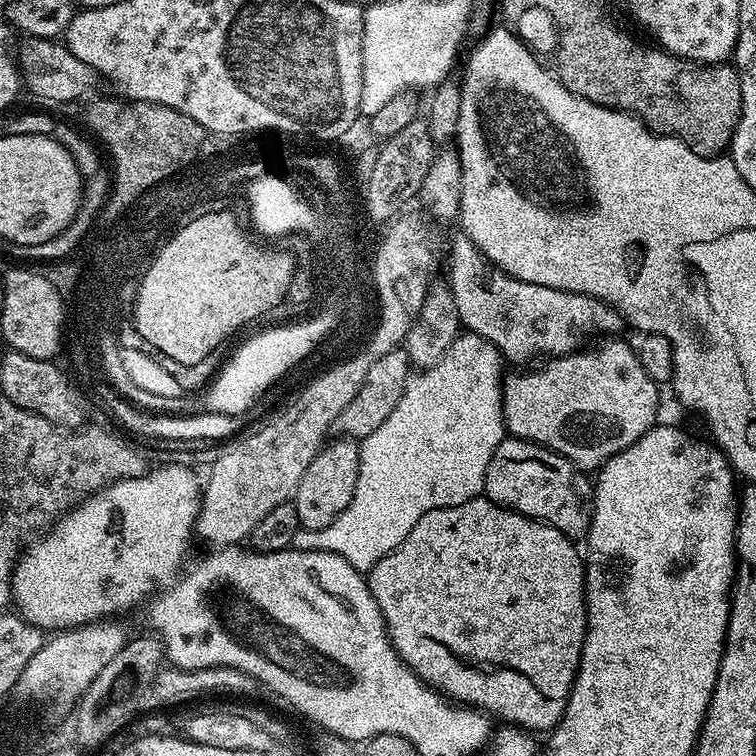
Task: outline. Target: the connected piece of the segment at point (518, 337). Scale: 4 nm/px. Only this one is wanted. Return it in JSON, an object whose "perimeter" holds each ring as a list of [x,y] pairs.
{"perimeter":[[[457,236],[448,252],[446,283],[458,302],[460,323],[467,331],[486,338],[509,365],[528,366],[541,358],[569,356],[585,343],[587,336],[616,334],[625,327],[624,317],[606,302],[522,282],[488,261],[467,236]]]}

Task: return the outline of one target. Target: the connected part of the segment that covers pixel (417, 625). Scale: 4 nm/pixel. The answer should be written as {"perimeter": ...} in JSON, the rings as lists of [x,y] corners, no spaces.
{"perimeter":[[[477,498],[468,500],[466,503],[459,504],[458,506],[446,506],[445,508],[430,510],[426,514],[422,514],[422,518],[418,518],[414,530],[410,530],[410,534],[394,549],[394,551],[390,554],[386,554],[386,558],[382,558],[372,567],[371,572],[367,573],[366,579],[368,581],[368,589],[374,594],[374,598],[378,602],[378,606],[384,615],[384,625],[388,628],[388,636],[392,640],[394,650],[400,655],[400,659],[403,660],[404,663],[409,664],[411,668],[416,671],[416,677],[426,681],[429,686],[436,689],[437,692],[444,693],[449,700],[455,703],[487,712],[489,716],[495,718],[497,721],[503,722],[509,726],[515,726],[525,733],[537,734],[536,732],[544,732],[543,734],[548,734],[555,728],[556,723],[560,721],[562,714],[566,710],[566,704],[572,693],[572,687],[574,686],[576,671],[578,670],[580,659],[582,658],[582,646],[584,645],[584,639],[588,633],[588,607],[586,606],[586,598],[584,597],[584,569],[586,567],[586,560],[582,555],[581,549],[579,552],[575,546],[576,544],[571,537],[562,534],[554,526],[544,524],[542,521],[535,520],[529,516],[524,516],[520,512],[514,512],[510,508],[502,508],[490,499]]]}

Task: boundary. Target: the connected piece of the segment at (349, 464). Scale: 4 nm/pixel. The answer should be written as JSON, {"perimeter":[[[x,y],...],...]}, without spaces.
{"perimeter":[[[339,437],[329,441],[307,467],[302,482],[296,490],[294,506],[297,508],[301,527],[312,531],[325,529],[333,524],[339,513],[344,512],[357,488],[358,470],[360,469],[359,443],[351,437]]]}

